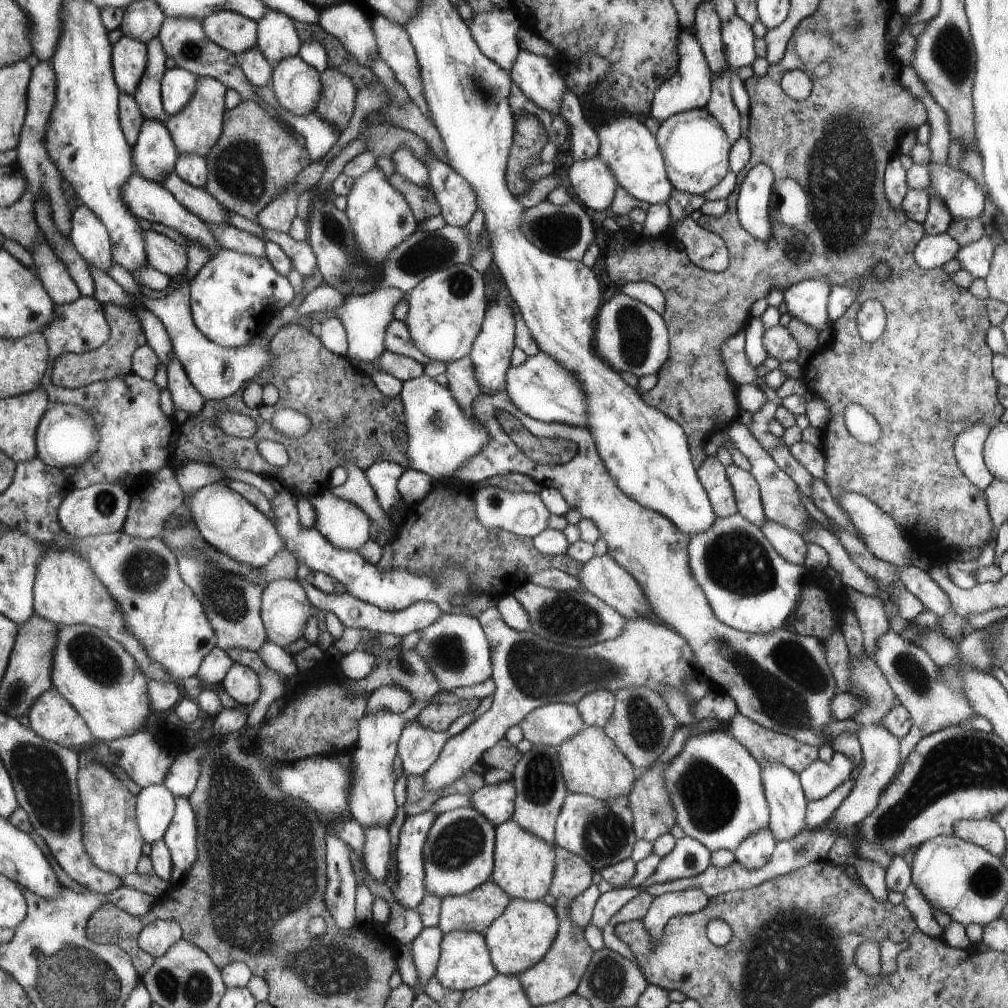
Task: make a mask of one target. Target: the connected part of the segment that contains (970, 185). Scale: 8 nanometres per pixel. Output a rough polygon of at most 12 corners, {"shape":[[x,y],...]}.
{"shape":[[928,164],[953,219],[979,218],[987,194],[970,174]]}

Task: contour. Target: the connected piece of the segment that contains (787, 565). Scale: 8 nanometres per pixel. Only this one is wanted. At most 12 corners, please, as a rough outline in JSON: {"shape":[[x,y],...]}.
{"shape":[[740,511],[690,537],[724,624],[789,627],[805,566]]}

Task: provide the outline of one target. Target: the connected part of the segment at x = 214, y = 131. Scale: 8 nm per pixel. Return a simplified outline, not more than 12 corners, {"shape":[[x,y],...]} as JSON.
{"shape":[[214,77],[165,124],[180,153],[206,158],[223,134],[229,88]]}

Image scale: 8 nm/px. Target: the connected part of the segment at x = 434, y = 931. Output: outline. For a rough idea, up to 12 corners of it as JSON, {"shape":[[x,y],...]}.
{"shape":[[424,927],[410,944],[423,994],[435,974],[444,933]]}

